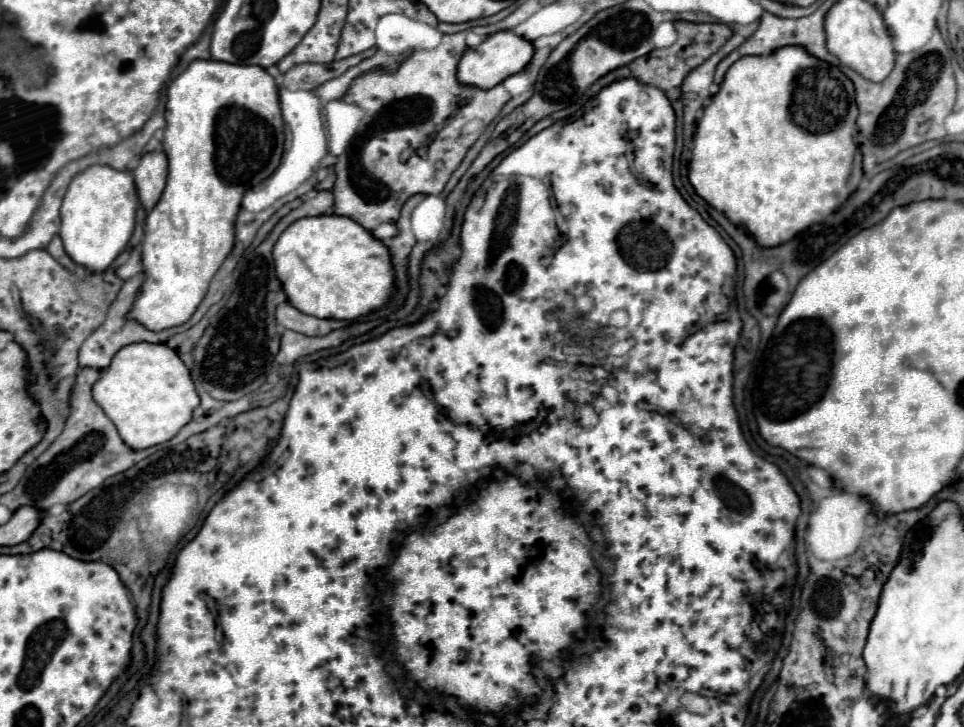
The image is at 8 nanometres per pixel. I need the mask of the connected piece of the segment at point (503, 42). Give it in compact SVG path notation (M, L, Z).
M496 31L484 43L480 43L476 49L468 49L464 53L464 57L460 59L460 67L458 67L460 83L472 83L480 89L490 89L490 87L502 83L506 77L522 71L530 63L532 55L534 55L532 41L520 37L512 31Z

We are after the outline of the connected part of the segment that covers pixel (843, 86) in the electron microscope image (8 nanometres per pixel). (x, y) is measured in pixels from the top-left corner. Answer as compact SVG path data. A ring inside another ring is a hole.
M782 47L780 51L776 51L776 55L766 55L766 57L744 57L728 69L724 83L720 85L720 91L712 97L712 103L706 105L702 119L698 121L688 179L704 201L708 201L714 209L722 211L734 225L746 227L758 245L762 245L762 247L782 245L782 243L790 241L796 233L808 229L810 225L822 223L828 215L832 215L850 197L852 191L848 191L846 185L850 179L854 153L858 149L854 143L856 115L858 115L858 107L854 103L852 81L846 79L844 73L840 73L834 65L820 63L820 59L812 59L812 55L804 55L804 51L800 51L800 47Z

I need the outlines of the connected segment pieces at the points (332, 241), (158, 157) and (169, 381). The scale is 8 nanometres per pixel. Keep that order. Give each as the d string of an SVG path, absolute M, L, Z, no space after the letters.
M302 217L280 235L272 255L288 301L306 315L352 321L386 307L394 293L388 247L350 217Z
M162 151L146 153L146 155L142 155L140 165L132 173L134 173L140 203L146 207L146 211L150 211L158 203L158 199L166 187L168 157Z
M132 343L132 347L122 347L114 355L108 371L100 373L100 379L96 381L96 387L92 391L96 403L102 407L106 417L112 419L112 423L116 425L122 441L132 449L148 449L170 441L192 419L192 411L200 403L194 383L190 379L190 371L176 355L176 351L172 351L168 345L154 343Z

